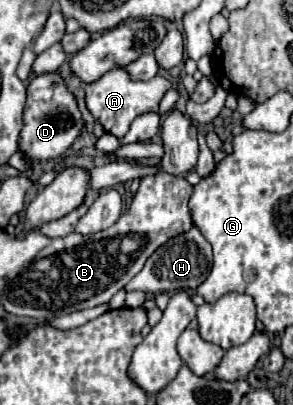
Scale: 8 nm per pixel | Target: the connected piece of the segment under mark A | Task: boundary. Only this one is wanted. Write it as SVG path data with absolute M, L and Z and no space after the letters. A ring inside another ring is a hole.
M115 68L111 72L107 72L103 78L99 78L97 82L85 86L85 104L87 104L89 112L101 122L105 132L123 136L123 134L127 134L129 124L137 116L147 114L147 112L159 112L159 102L169 88L171 88L171 82L163 76L155 76L147 82L141 82L141 80L131 80L131 76L127 76L127 70Z

